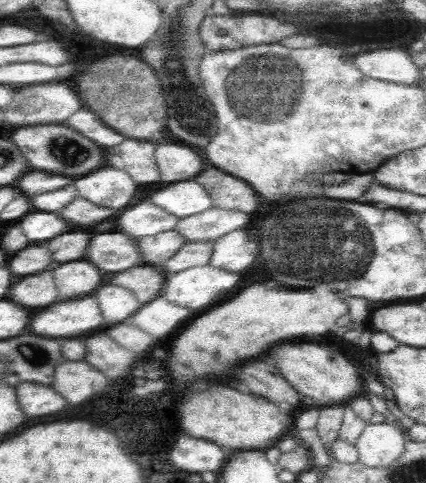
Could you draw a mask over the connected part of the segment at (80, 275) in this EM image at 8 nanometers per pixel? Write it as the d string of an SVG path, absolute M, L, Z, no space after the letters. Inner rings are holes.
M73 261L61 267L53 265L51 276L55 290L59 293L57 301L73 299L77 295L87 295L89 291L95 291L103 281L101 271L87 261Z

